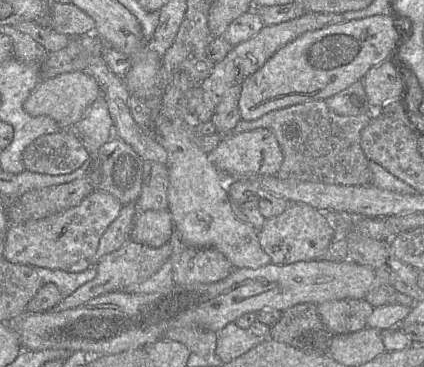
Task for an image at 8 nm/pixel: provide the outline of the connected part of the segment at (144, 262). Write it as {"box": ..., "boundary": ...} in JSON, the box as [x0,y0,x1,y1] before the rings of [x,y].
{"box":[54,239,172,310],"boundary":[[[129,239],[118,250],[103,256],[96,264],[96,277],[80,286],[71,295],[64,297],[54,310],[72,309],[103,294],[125,292],[128,287],[140,284],[156,274],[168,261],[171,253],[172,247],[169,243],[159,248],[154,248]]]}

